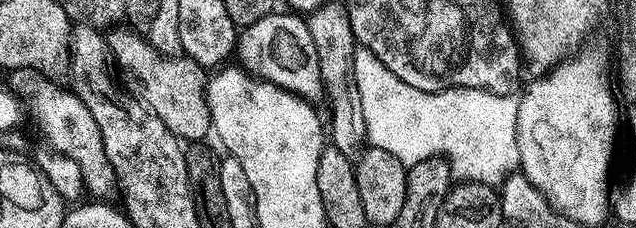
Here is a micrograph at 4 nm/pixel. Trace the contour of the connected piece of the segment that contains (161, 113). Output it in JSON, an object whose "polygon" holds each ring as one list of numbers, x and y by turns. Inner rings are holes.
{"polygon":[[115,26,106,33,108,53,127,72,132,72,143,87,142,103,175,136,183,142,203,142,212,135,209,104,206,101,208,73,197,62,185,55,166,56,156,50,147,40,130,26],[123,27,123,28,121,28],[191,140,191,141,187,141]]}

